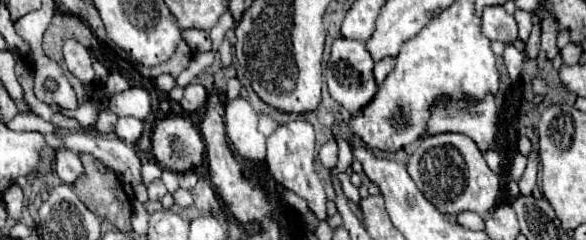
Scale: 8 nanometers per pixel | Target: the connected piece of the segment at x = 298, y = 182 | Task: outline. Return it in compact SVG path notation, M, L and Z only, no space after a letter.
M293 121L287 125L281 125L269 139L267 139L267 163L269 173L275 179L277 185L295 191L301 199L307 201L309 209L315 213L319 221L327 219L325 211L325 191L323 185L315 173L315 133L313 127L305 121Z

